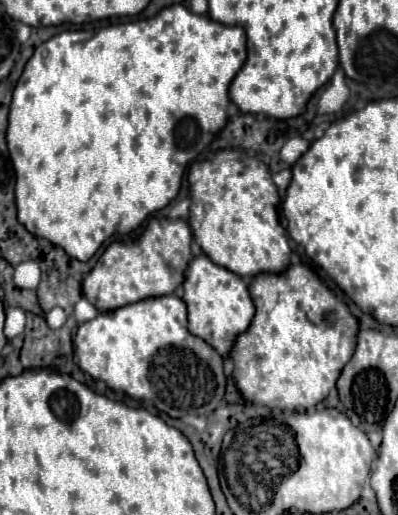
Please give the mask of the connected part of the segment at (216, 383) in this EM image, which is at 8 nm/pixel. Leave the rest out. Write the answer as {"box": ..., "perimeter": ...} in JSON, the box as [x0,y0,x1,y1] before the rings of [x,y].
{"box":[73,293,225,417],"perimeter":[[[175,293],[163,297],[149,297],[109,313],[99,313],[95,319],[77,327],[73,347],[79,367],[93,379],[101,379],[107,383],[107,387],[123,391],[135,399],[155,397],[157,409],[167,413],[169,417],[209,415],[225,395],[223,357],[203,339],[187,331],[187,307],[183,299]]]}

